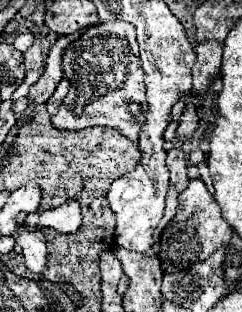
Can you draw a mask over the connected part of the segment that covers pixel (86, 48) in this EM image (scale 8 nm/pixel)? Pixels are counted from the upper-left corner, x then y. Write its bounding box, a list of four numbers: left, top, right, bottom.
[51,20,147,142]

